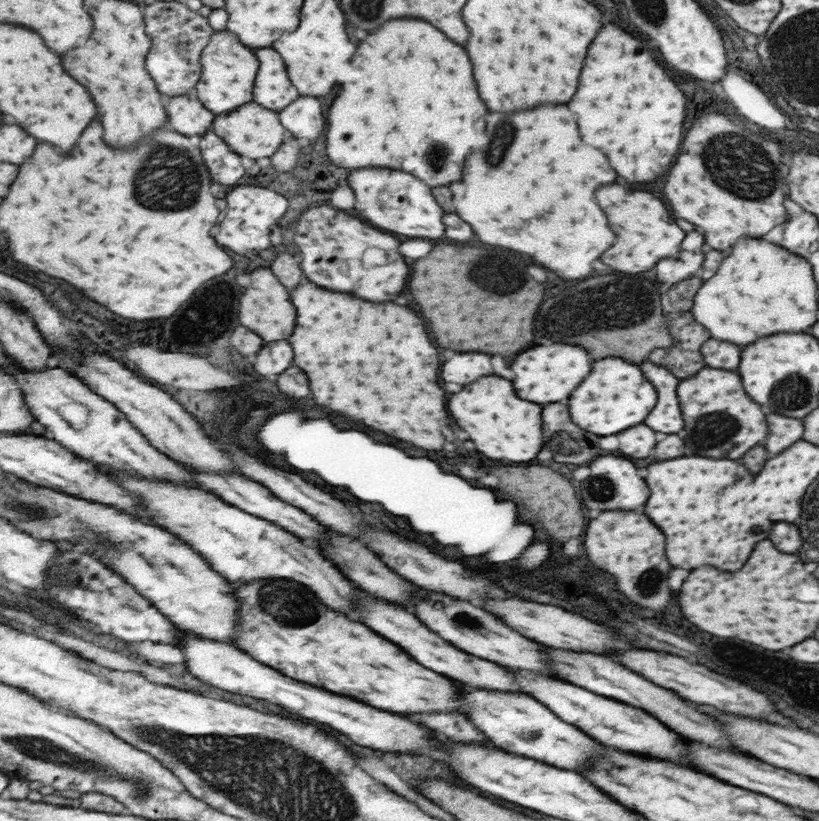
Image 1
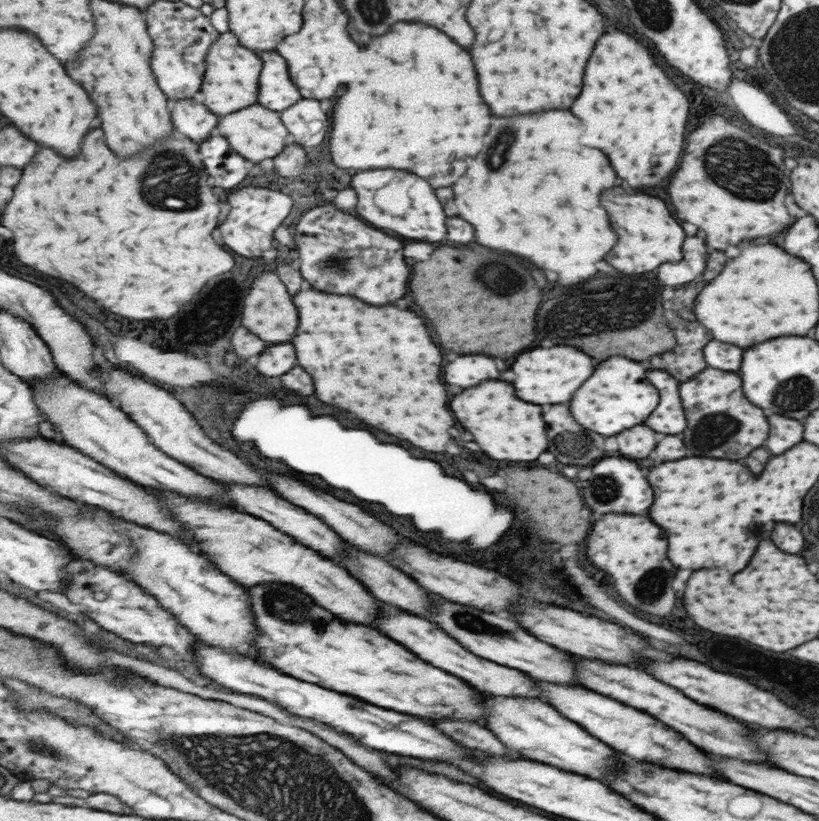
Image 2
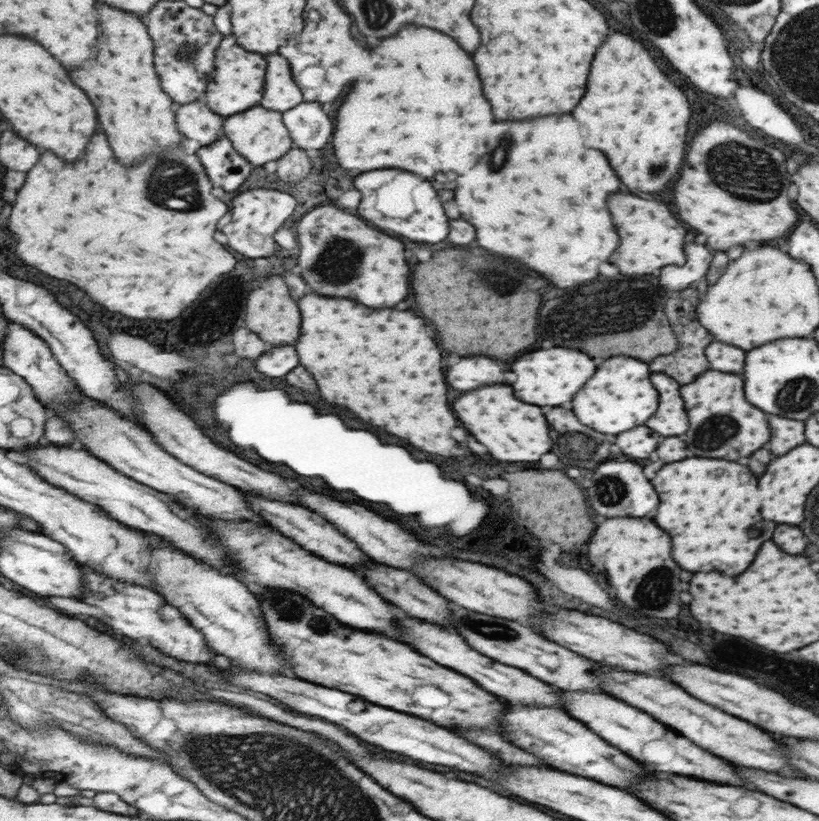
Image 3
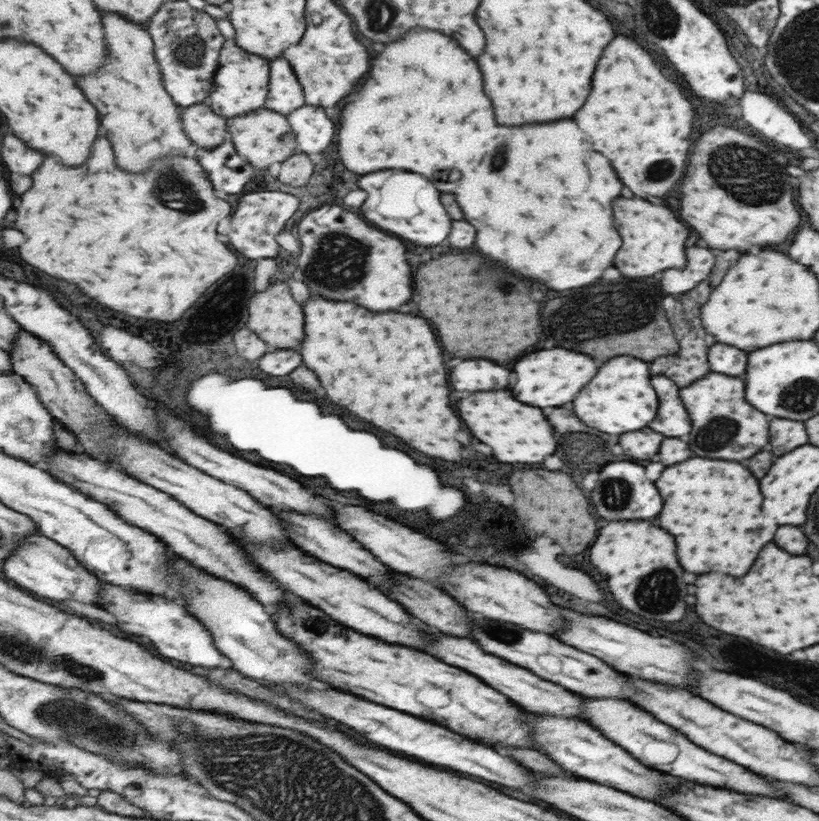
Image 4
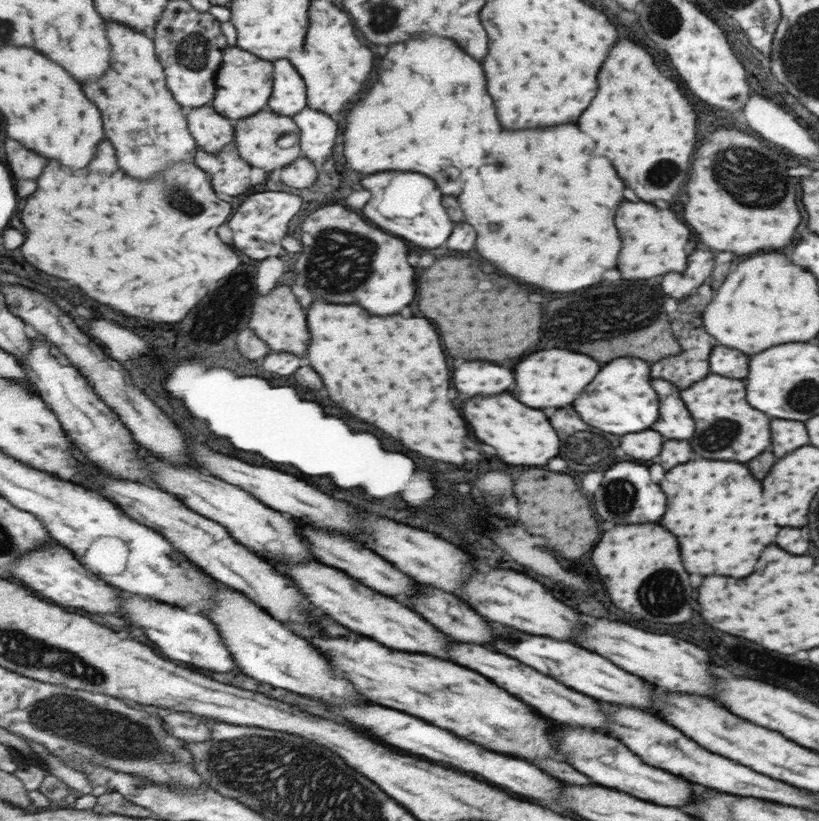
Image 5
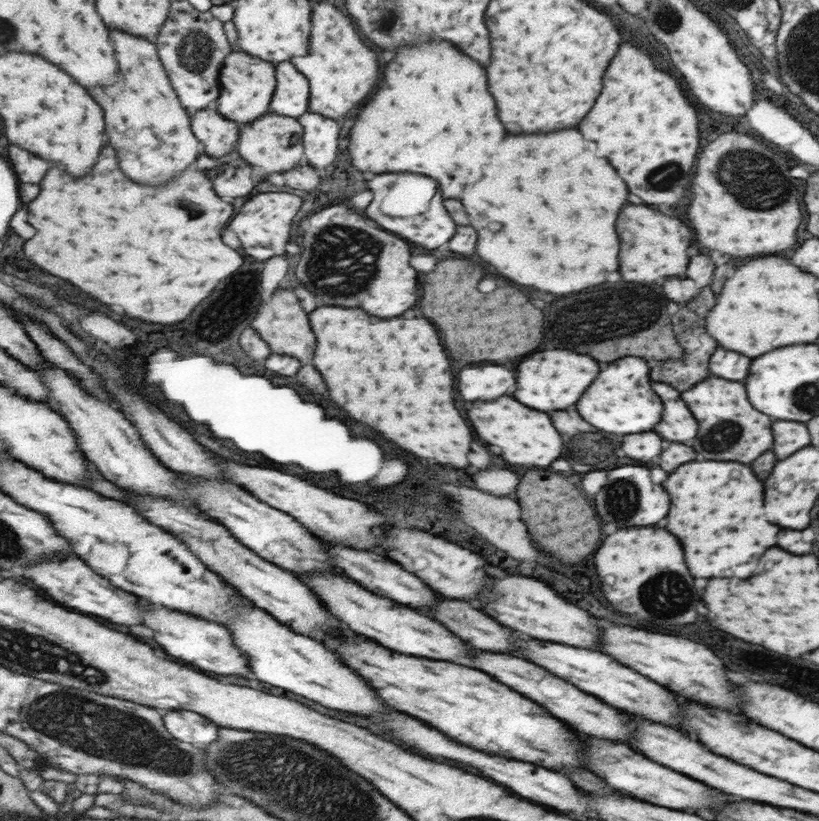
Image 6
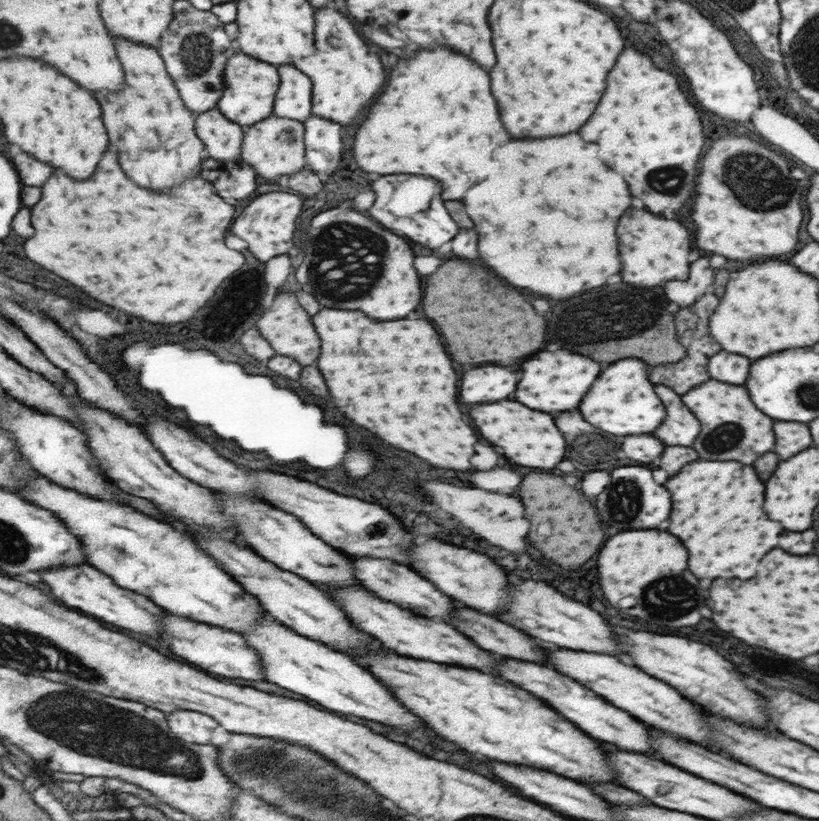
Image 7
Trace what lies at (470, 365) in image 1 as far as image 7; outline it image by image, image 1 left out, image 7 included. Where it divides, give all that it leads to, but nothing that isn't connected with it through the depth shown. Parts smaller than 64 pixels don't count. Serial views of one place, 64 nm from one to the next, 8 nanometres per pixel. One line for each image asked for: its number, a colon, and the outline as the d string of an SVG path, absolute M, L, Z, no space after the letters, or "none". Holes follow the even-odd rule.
2: M457 356L447 364L447 384L469 388L489 378L499 378L499 372L495 370L495 362L487 356Z
3: M471 356L471 358L461 358L457 364L447 368L447 380L451 380L451 386L455 390L467 392L475 390L485 384L499 384L503 382L503 372L501 368L485 356Z
4: M463 360L451 368L451 386L457 392L507 388L507 370L489 360Z
5: M481 360L463 362L455 368L455 388L465 396L493 396L513 388L513 374Z
6: M471 364L459 370L459 396L463 400L495 400L515 390L515 376L503 366Z
7: M503 366L473 368L463 374L463 402L481 404L497 400L513 400L519 372L509 372Z

